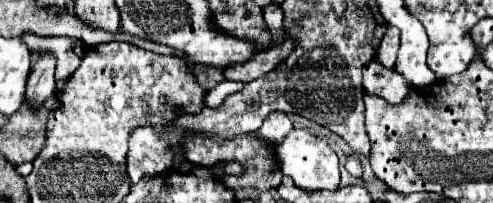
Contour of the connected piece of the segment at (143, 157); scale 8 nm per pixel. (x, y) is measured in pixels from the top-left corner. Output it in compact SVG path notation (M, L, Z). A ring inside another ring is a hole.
M138 129L138 133L130 137L128 153L130 181L136 183L142 177L152 177L170 171L174 155L182 155L182 145L178 145L178 149L166 149L166 145L158 141L156 133L150 133L150 129Z

